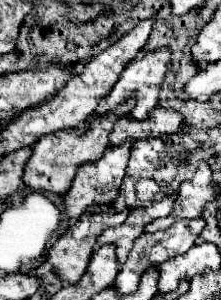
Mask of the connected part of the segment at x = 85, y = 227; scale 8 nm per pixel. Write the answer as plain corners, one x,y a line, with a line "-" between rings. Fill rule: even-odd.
112,205
96,206
83,213
76,223
72,223
70,229
54,243
52,249
48,251
48,261
54,263
58,277
64,279
64,281
70,281
70,283
78,283
78,279
82,277
82,273
86,271
86,267
88,267
90,259
92,259
92,251
94,251
94,245
96,245
96,241
98,241
98,235
109,227
120,225
120,223
128,217
128,211
130,211
130,209
124,209
124,211
116,213
-
96,208
99,212
95,212
-
93,212
95,212
96,216
89,216
89,214

